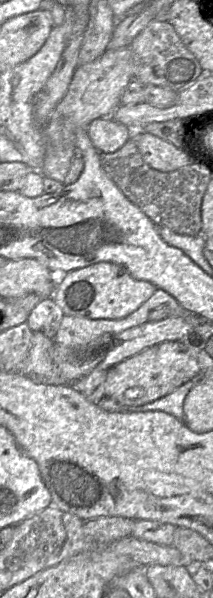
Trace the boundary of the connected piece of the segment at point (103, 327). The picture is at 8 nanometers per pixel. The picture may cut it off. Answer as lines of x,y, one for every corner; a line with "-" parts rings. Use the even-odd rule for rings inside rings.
157,288
136,311
121,319
88,319
64,315
53,341
66,347
85,345
104,334
120,333
146,323
149,321
149,314
160,306
169,308
170,317
193,314
183,308
168,292

